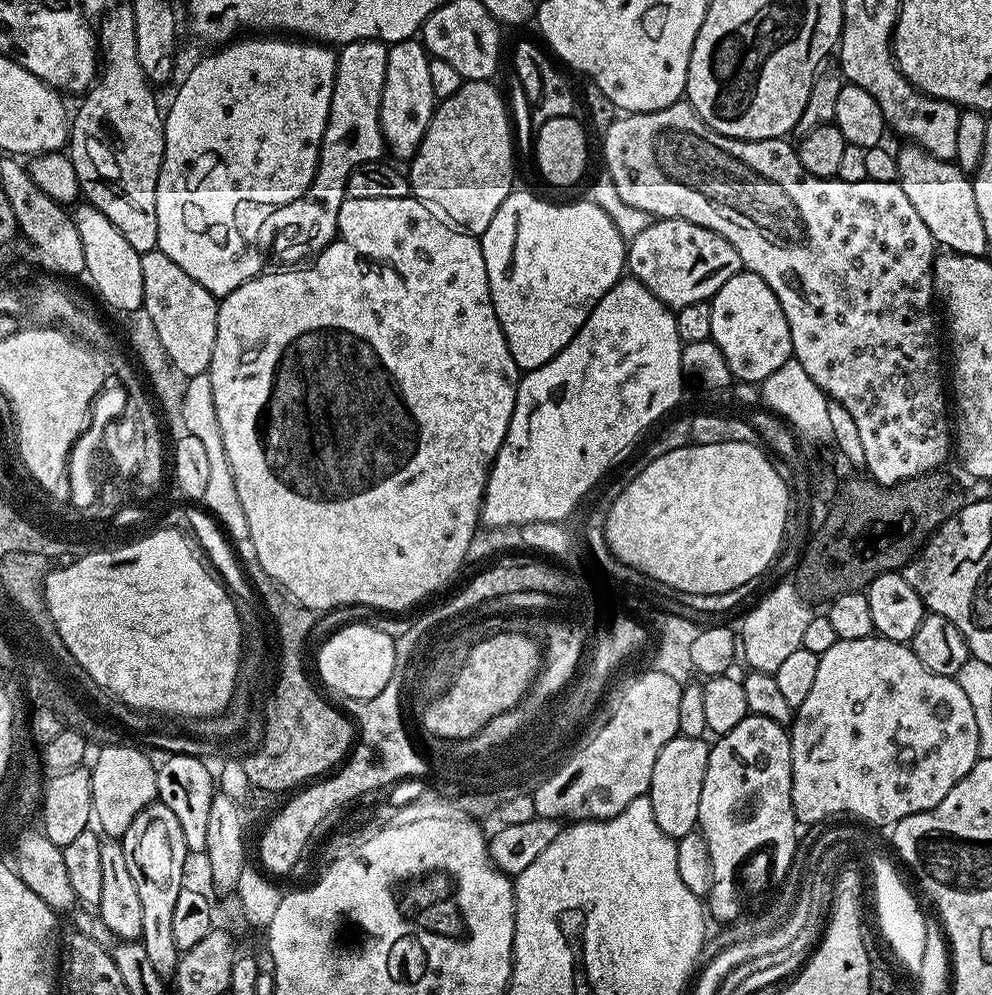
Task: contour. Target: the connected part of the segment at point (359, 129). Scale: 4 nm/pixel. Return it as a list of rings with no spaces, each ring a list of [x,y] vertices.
[[[359,40],[358,42],[350,42],[343,45],[339,49],[336,58],[336,77],[334,78],[334,94],[330,98],[330,114],[328,115],[328,125],[324,131],[324,137],[322,138],[322,146],[319,150],[318,166],[315,170],[315,176],[311,180],[310,186],[304,192],[305,200],[308,200],[306,196],[312,196],[312,189],[316,188],[316,196],[324,196],[324,200],[345,200],[347,196],[345,194],[346,181],[350,178],[350,170],[354,170],[354,166],[362,166],[362,162],[370,162],[371,160],[381,159],[385,155],[386,145],[384,142],[384,135],[380,129],[380,107],[382,106],[382,86],[386,82],[386,58],[388,57],[389,45],[383,44],[381,40]]]

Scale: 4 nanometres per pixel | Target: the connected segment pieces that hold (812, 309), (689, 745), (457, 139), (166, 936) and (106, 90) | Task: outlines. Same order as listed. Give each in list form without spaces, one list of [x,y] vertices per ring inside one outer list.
[[[677,102],[666,106],[662,110],[654,110],[653,112],[634,112],[631,114],[621,115],[615,119],[610,127],[602,133],[604,140],[604,164],[608,167],[607,179],[616,188],[618,198],[622,198],[622,202],[626,202],[626,206],[634,206],[638,210],[648,213],[652,218],[663,218],[665,220],[685,220],[686,222],[694,222],[698,226],[706,226],[710,230],[714,230],[718,234],[722,234],[722,238],[726,238],[726,242],[730,242],[730,246],[734,246],[734,250],[738,250],[740,255],[741,265],[747,271],[758,274],[770,286],[770,290],[774,290],[774,294],[778,298],[778,302],[782,306],[782,310],[788,319],[790,326],[790,334],[792,335],[792,355],[806,370],[806,374],[810,374],[810,378],[814,378],[814,382],[827,392],[833,401],[841,404],[849,411],[850,417],[854,418],[855,425],[858,426],[859,437],[862,438],[862,445],[865,451],[865,469],[867,475],[871,479],[877,480],[879,484],[901,484],[904,480],[910,480],[925,474],[932,474],[937,471],[936,468],[948,456],[948,448],[950,452],[950,404],[946,399],[946,380],[940,377],[940,348],[936,345],[936,324],[932,321],[932,300],[934,304],[934,285],[932,282],[932,274],[934,271],[934,261],[938,255],[938,245],[936,239],[930,234],[930,230],[926,230],[926,222],[922,222],[922,218],[918,218],[918,210],[914,210],[914,206],[910,206],[910,198],[906,198],[906,194],[902,190],[902,186],[896,180],[890,182],[878,182],[877,180],[863,180],[862,182],[846,182],[839,178],[821,178],[818,176],[808,175],[807,170],[802,166],[800,161],[799,151],[795,147],[792,148],[787,143],[787,139],[781,138],[778,140],[735,140],[729,136],[718,134],[700,119],[700,115],[692,109],[692,105],[687,102]]]
[[[677,734],[658,754],[658,762],[654,762],[654,774],[650,778],[650,786],[646,795],[654,806],[654,820],[658,826],[673,840],[678,841],[686,834],[697,831],[698,802],[701,801],[702,782],[706,782],[706,766],[708,765],[709,741],[699,736],[681,736]]]
[[[465,80],[456,93],[441,99],[437,103],[436,113],[430,118],[430,126],[418,146],[416,155],[410,161],[412,169],[407,169],[406,172],[411,195],[415,196],[418,200],[423,200],[425,204],[433,209],[439,210],[453,225],[459,226],[463,231],[473,234],[483,234],[486,226],[490,226],[498,206],[502,206],[502,202],[506,202],[506,198],[514,191],[514,184],[512,184],[512,128],[508,125],[508,108],[504,105],[504,100],[500,97],[500,92],[494,85],[495,83],[486,80]]]
[[[153,802],[142,809],[134,822],[130,822],[122,843],[126,850],[126,867],[134,877],[134,887],[138,889],[138,899],[142,901],[140,940],[158,974],[163,978],[171,977],[181,953],[174,942],[174,906],[178,906],[178,894],[185,891],[184,863],[190,859],[182,826],[178,818],[174,818],[174,810],[170,810],[170,806]]]
[[[128,2],[119,4],[100,18],[102,20],[100,28],[98,24],[98,56],[102,63],[92,87],[83,93],[81,100],[84,101],[81,102],[80,109],[71,117],[66,155],[74,166],[74,174],[80,184],[83,199],[100,210],[117,227],[117,232],[126,238],[130,246],[143,254],[157,251],[156,191],[164,157],[164,116],[162,108],[156,105],[156,100],[152,97],[153,89],[145,79],[144,71],[138,62],[132,5]]]

